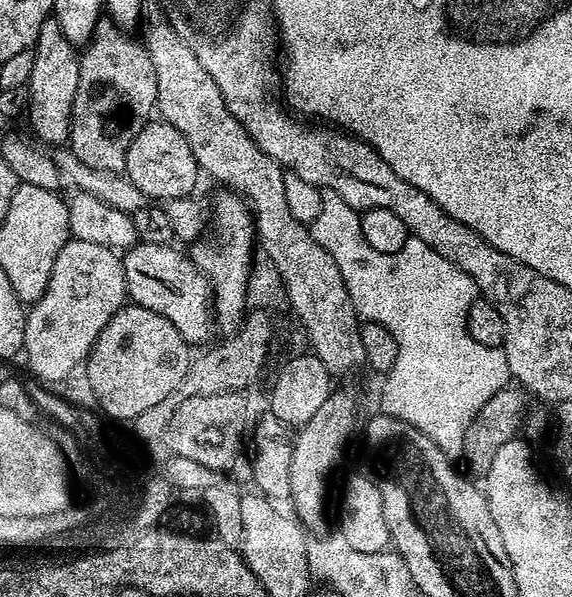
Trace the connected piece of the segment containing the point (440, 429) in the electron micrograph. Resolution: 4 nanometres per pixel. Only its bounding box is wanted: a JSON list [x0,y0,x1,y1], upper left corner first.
[311,192,511,459]

